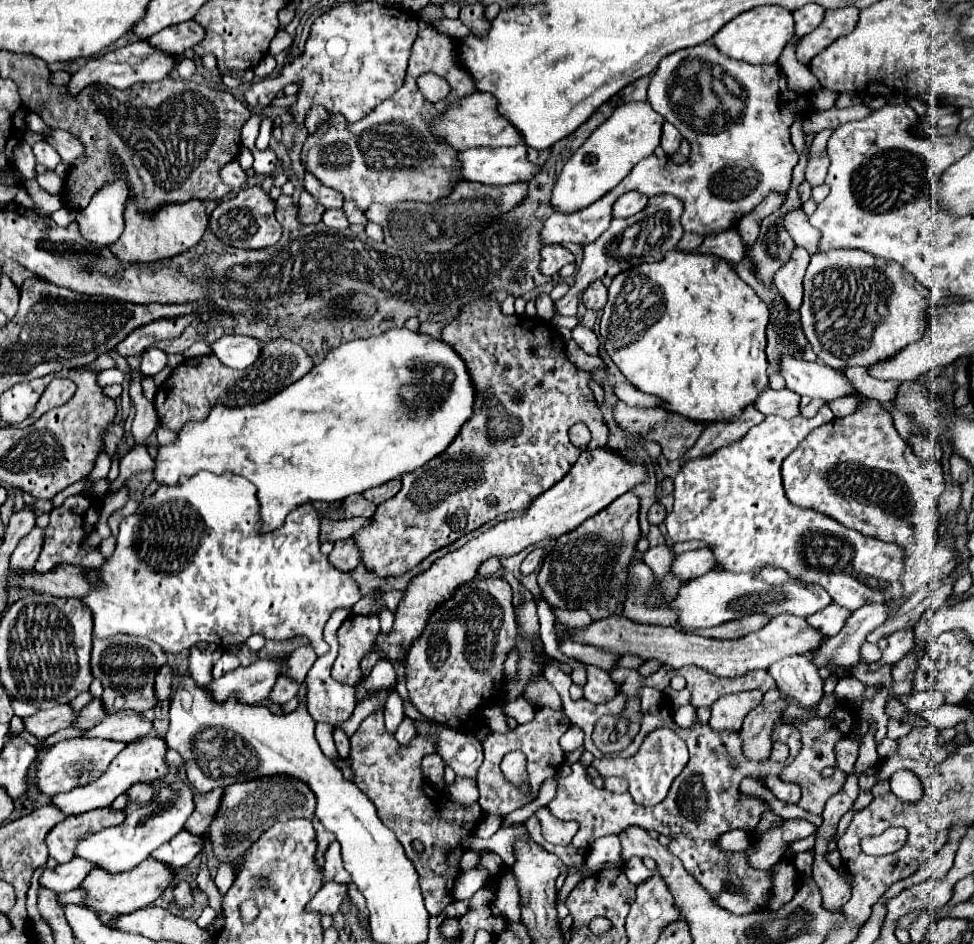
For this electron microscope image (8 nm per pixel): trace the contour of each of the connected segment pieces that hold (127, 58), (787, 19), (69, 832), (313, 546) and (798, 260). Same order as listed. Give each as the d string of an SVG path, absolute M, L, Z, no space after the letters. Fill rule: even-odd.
M140 40L140 42L132 42L124 48L116 48L100 58L90 60L84 68L80 68L78 72L74 72L72 80L70 80L70 90L76 94L80 92L84 86L88 84L110 84L118 90L126 90L128 86L136 84L136 82L158 82L166 76L172 74L176 66L176 56L172 54L162 54L158 48L150 46L148 40Z
M758 6L730 20L714 36L714 44L722 54L734 60L746 60L748 64L774 64L792 36L794 36L794 16L790 10L782 10L782 6Z
M108 808L90 810L66 818L46 836L50 856L54 856L58 862L70 862L70 858L74 858L74 846L78 846L78 842L86 838L86 834L94 834L94 830L102 830L108 826L118 826L124 818L124 812L110 812Z
M198 472L198 474L194 474L194 478L182 478L182 482L178 486L160 486L152 496L148 496L140 502L138 510L132 516L122 520L114 556L108 558L108 562L102 568L90 570L90 578L92 580L98 578L100 586L92 588L90 594L86 598L82 598L82 604L86 604L94 614L94 636L98 636L98 638L112 638L112 636L118 636L118 634L142 636L142 638L150 638L156 644L160 644L166 654L178 654L182 650L188 650L190 646L194 646L200 640L216 642L216 644L228 648L228 646L244 644L248 640L248 636L252 636L252 634L262 634L264 638L272 638L272 640L286 640L286 638L302 634L302 636L310 638L310 642L314 644L314 650L316 650L318 656L326 654L328 644L322 638L322 630L324 630L324 626L330 620L330 614L334 610L352 608L362 598L358 582L352 578L350 572L344 572L344 570L336 568L328 560L328 556L324 556L320 552L320 544L322 544L320 542L320 516L310 504L302 504L302 506L294 508L286 516L286 522L278 530L262 532L260 526L262 526L262 518L258 518L256 490L242 476L234 476L234 474L216 476L216 474L210 474L210 472Z
M794 248L792 258L774 276L774 284L792 312L798 312L802 306L802 278L808 262L810 254L802 248Z

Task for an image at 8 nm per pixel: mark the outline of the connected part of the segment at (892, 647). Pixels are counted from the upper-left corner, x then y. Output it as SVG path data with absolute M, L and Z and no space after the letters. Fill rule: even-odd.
M912 628L894 632L888 637L888 646L882 651L879 665L869 666L870 671L880 666L893 665L899 662L914 647L914 631Z

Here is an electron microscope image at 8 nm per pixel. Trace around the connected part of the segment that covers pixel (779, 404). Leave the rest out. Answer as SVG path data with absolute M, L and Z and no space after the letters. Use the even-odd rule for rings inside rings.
M766 388L766 390L758 396L758 402L754 402L754 406L756 406L764 416L776 414L776 416L782 416L782 418L794 418L796 414L800 414L798 404L800 404L800 396L794 394L794 392L788 390L788 388L782 388L782 390Z

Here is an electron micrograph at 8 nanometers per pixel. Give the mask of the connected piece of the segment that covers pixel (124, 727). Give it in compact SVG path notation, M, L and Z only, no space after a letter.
M126 710L126 712L110 714L104 722L100 722L98 726L86 730L84 736L120 740L120 742L130 744L138 738L148 736L150 730L152 730L152 722L144 714L136 714L136 712Z

